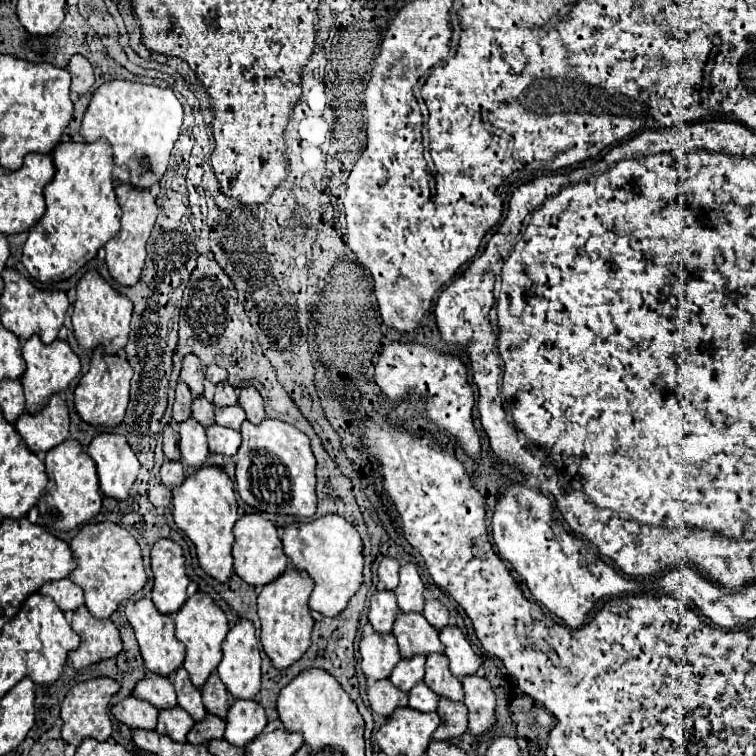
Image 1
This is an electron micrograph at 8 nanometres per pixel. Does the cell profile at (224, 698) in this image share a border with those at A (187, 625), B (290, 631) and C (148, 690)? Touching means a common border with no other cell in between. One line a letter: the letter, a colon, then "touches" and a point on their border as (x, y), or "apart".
A: touches (207, 678)
B: apart
C: apart

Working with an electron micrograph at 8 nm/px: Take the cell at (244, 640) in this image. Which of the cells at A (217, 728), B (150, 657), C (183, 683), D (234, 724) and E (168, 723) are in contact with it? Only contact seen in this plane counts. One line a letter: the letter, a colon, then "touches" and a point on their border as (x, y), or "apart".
A: apart
B: apart
C: apart
D: touches (244, 698)
E: apart

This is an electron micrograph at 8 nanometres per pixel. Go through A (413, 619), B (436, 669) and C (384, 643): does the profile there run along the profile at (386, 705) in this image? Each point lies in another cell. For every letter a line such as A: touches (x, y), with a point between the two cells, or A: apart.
A: apart
B: apart
C: touches (378, 679)

